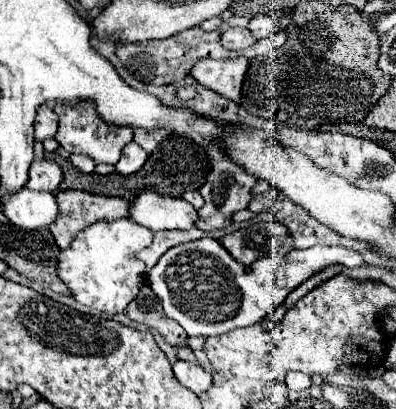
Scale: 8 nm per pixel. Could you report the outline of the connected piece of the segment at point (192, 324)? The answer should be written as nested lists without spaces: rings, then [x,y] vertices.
[[[202,238],[170,248],[148,272],[146,284],[164,304],[166,316],[176,320],[188,336],[218,336],[232,328],[248,328],[262,322],[286,296],[302,282],[332,264],[346,268],[362,266],[358,252],[342,246],[318,244],[306,250],[294,250],[286,256],[264,256],[250,266],[236,262],[214,238]]]

